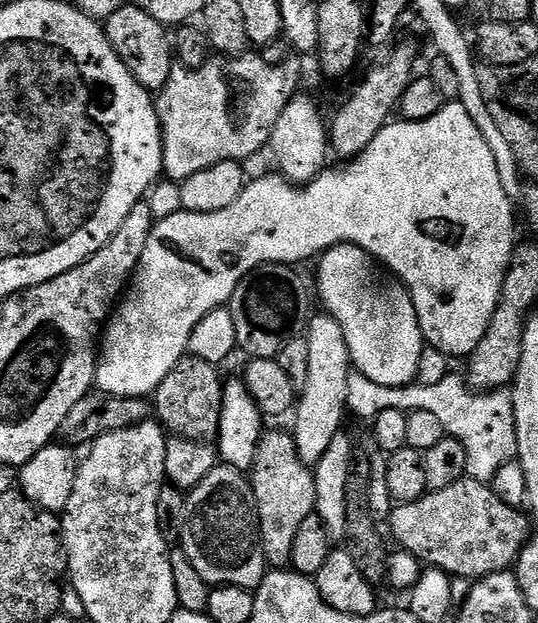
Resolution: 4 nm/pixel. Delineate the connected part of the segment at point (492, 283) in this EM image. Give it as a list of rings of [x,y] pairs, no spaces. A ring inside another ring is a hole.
[[[447,103],[443,109],[436,111],[436,115],[432,115],[432,119],[424,119],[423,121],[404,121],[401,119],[395,120],[393,123],[388,124],[382,128],[380,135],[376,135],[376,139],[372,139],[372,143],[364,150],[360,156],[353,158],[343,169],[327,168],[325,171],[318,174],[312,181],[305,182],[299,187],[295,182],[286,180],[281,175],[275,177],[258,177],[249,182],[246,188],[242,190],[242,194],[236,199],[236,203],[232,203],[232,207],[224,207],[224,211],[212,211],[211,213],[187,213],[185,211],[177,213],[176,215],[168,215],[168,219],[157,222],[152,231],[152,235],[148,235],[148,247],[144,247],[144,255],[140,255],[140,263],[138,270],[134,272],[134,276],[124,293],[124,300],[115,308],[111,318],[104,326],[104,336],[100,341],[100,352],[98,355],[98,376],[96,378],[96,385],[101,392],[111,393],[112,395],[120,395],[121,397],[144,397],[149,398],[154,390],[158,388],[159,383],[164,379],[164,375],[168,375],[168,371],[172,371],[172,367],[176,367],[176,363],[180,358],[187,356],[190,347],[190,336],[192,335],[192,327],[196,327],[196,323],[200,323],[200,319],[204,319],[204,315],[208,315],[208,311],[213,309],[223,308],[229,302],[230,296],[236,291],[236,287],[249,275],[253,269],[259,269],[262,265],[288,265],[291,267],[297,266],[297,261],[306,261],[317,258],[319,255],[326,252],[333,245],[359,245],[364,251],[368,251],[370,256],[374,258],[375,262],[387,265],[391,269],[389,272],[393,274],[397,280],[401,281],[407,289],[410,290],[410,298],[416,307],[416,315],[420,323],[420,331],[422,332],[422,340],[427,346],[436,351],[444,351],[448,355],[455,355],[454,353],[462,353],[468,355],[472,351],[476,351],[476,343],[480,343],[480,339],[484,339],[484,331],[488,331],[488,323],[492,323],[492,315],[498,306],[500,299],[500,291],[504,287],[504,279],[506,272],[510,269],[510,260],[514,258],[514,250],[516,248],[516,240],[514,241],[514,213],[516,217],[516,209],[512,206],[512,199],[504,191],[504,183],[500,183],[500,171],[496,171],[496,159],[492,159],[492,147],[488,147],[488,143],[484,139],[484,135],[480,133],[480,127],[476,127],[476,123],[472,123],[472,115],[468,115],[468,111],[464,111],[461,103]]]

